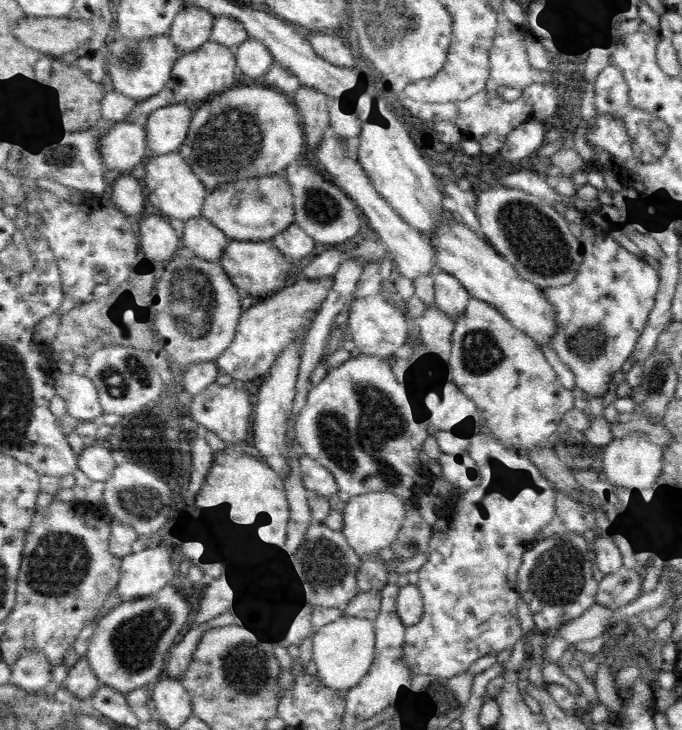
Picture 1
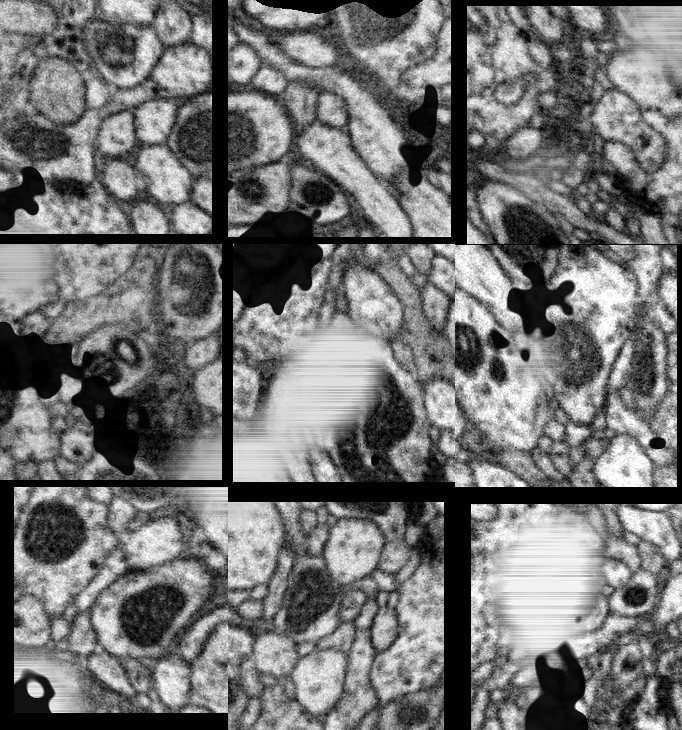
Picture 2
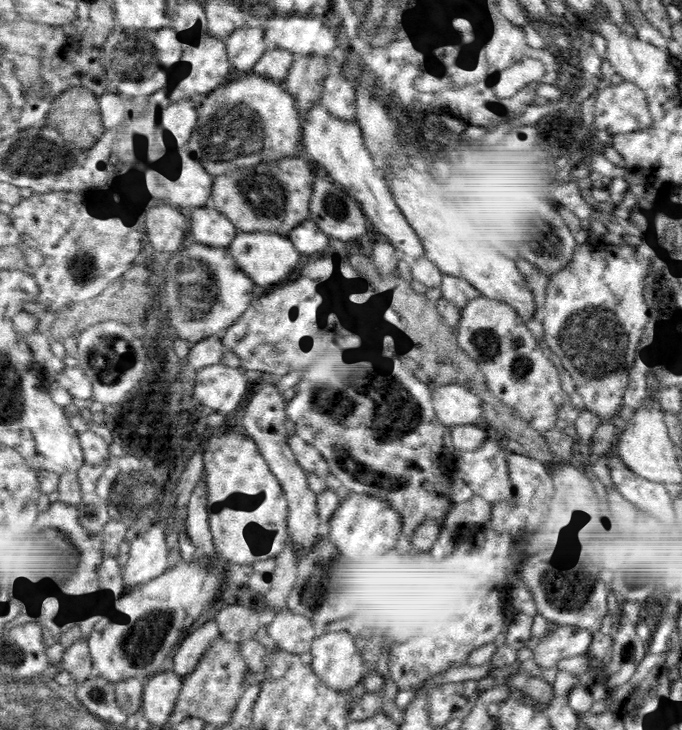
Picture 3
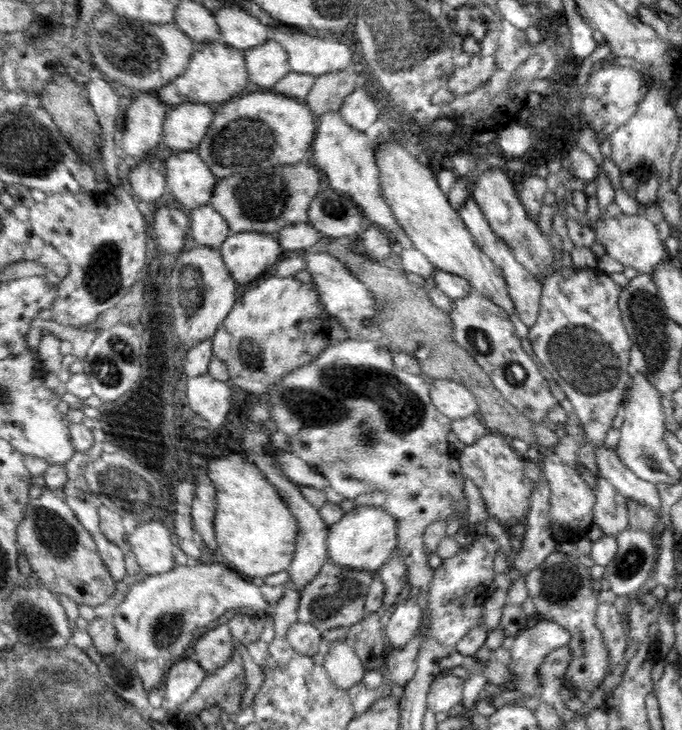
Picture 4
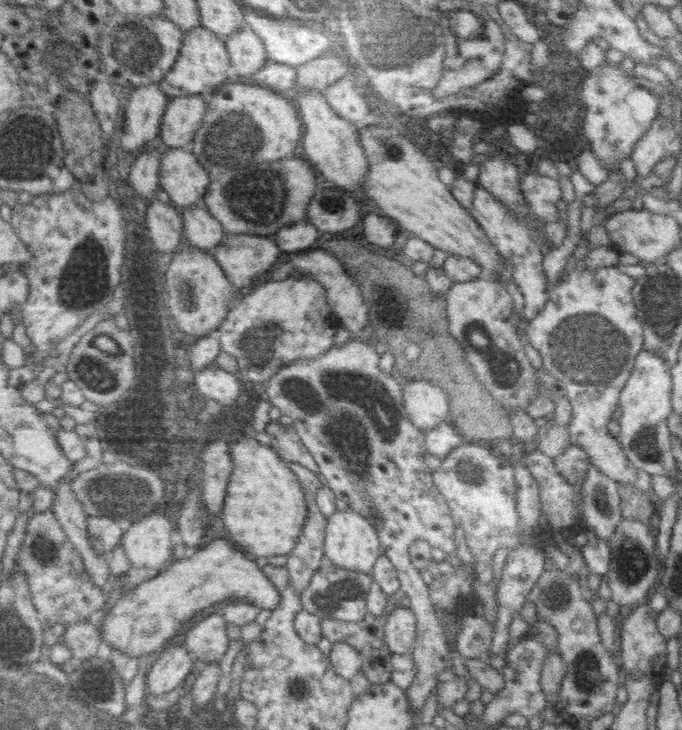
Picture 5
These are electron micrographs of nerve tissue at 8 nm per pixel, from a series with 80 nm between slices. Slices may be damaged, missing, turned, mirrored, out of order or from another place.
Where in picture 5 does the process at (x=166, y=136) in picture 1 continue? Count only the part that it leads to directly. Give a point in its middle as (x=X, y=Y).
(x=184, y=116)

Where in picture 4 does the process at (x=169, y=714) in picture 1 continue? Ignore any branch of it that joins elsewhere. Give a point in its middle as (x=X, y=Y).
(x=185, y=678)

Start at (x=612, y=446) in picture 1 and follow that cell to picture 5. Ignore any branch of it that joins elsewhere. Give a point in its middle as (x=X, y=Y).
(x=645, y=404)

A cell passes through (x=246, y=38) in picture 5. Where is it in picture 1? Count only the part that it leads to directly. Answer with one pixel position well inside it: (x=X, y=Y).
(x=255, y=59)

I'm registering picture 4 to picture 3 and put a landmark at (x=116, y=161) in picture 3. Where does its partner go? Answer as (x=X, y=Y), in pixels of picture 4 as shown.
(x=120, y=160)

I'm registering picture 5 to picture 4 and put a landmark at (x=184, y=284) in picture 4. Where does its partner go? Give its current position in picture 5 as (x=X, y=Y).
(x=176, y=288)

